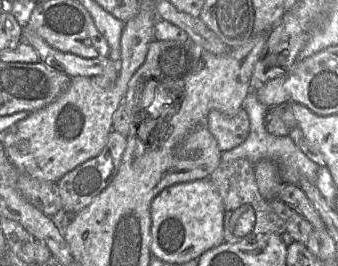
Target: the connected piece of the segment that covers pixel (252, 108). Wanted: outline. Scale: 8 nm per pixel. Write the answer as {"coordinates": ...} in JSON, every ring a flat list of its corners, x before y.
{"coordinates":[[252,89,244,99,242,109,246,111,249,117,249,135,239,146,222,152,222,161,246,159,255,165,262,160,269,160,278,166,283,183,300,185,300,181,306,179,316,184,320,167,300,151,289,135,274,136,267,132,264,126,264,117,268,108,259,101,255,89]]}

